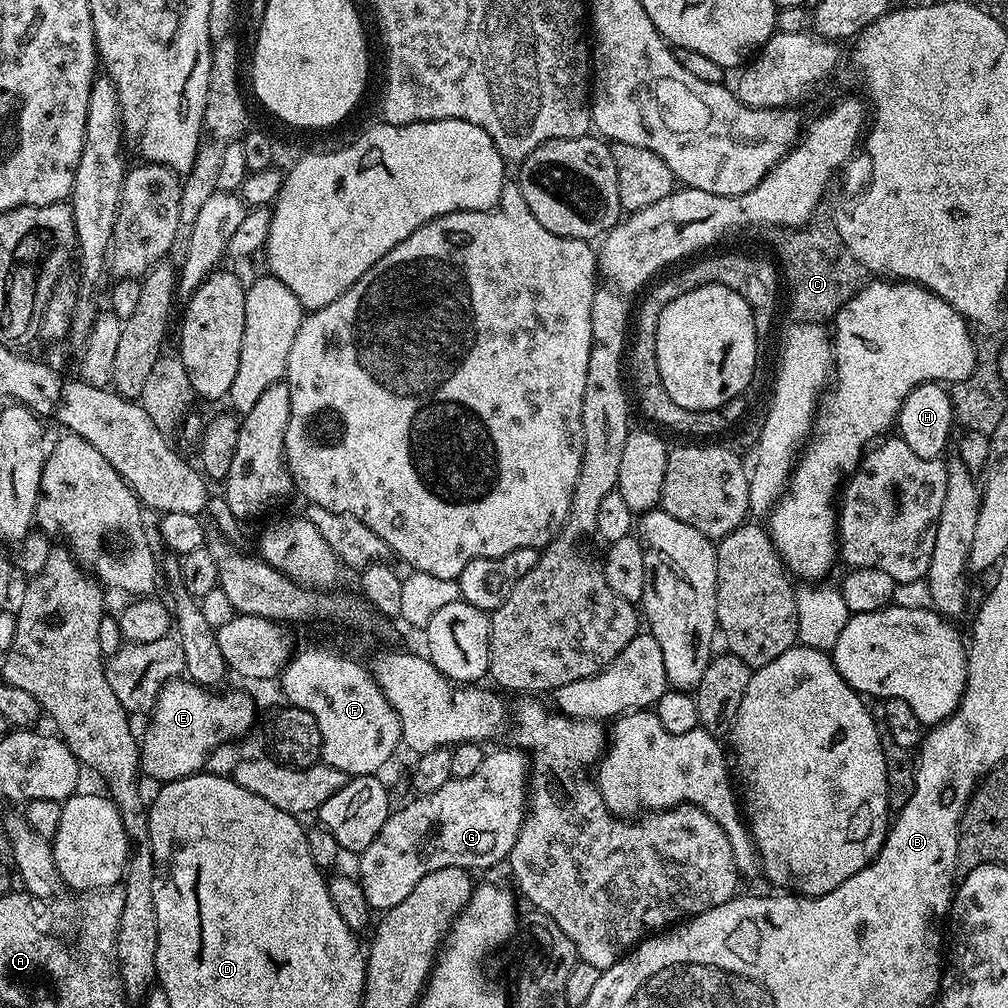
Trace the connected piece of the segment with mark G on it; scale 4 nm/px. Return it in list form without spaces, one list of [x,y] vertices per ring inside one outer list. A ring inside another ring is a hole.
[[[515,746],[507,747],[501,752],[489,751],[485,755],[482,766],[478,766],[478,770],[474,774],[470,774],[470,778],[450,779],[445,782],[444,786],[440,786],[433,792],[417,795],[415,797],[417,800],[410,801],[405,808],[400,808],[397,812],[395,809],[389,815],[388,820],[382,826],[382,830],[378,830],[378,838],[374,838],[374,842],[370,842],[370,846],[366,846],[366,850],[359,853],[358,856],[358,860],[360,860],[358,879],[362,886],[362,894],[366,894],[366,902],[370,902],[373,910],[387,910],[398,906],[398,902],[402,902],[402,898],[406,898],[406,894],[410,894],[410,890],[414,890],[414,886],[418,886],[418,882],[422,882],[422,878],[426,878],[426,874],[434,874],[434,870],[446,870],[447,868],[477,870],[476,868],[492,868],[495,864],[503,865],[507,861],[514,842],[518,842],[518,834],[528,807],[528,778],[530,775],[529,757]]]

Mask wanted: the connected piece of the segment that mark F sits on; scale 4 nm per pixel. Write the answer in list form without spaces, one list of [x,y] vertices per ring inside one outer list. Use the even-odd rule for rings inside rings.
[[[304,648],[295,653],[288,665],[284,667],[278,684],[284,687],[284,696],[289,705],[301,708],[314,714],[314,722],[318,722],[318,730],[322,738],[323,763],[342,770],[347,776],[371,776],[379,773],[380,767],[401,747],[400,723],[398,714],[386,702],[386,694],[373,678],[367,663],[359,664],[352,656],[343,656],[332,648]]]

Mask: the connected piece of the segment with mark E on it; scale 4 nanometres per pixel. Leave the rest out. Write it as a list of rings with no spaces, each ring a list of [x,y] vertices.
[[[181,678],[160,691],[150,719],[139,741],[140,771],[147,779],[149,776],[155,782],[167,782],[195,776],[219,744],[228,744],[251,730],[252,723],[257,723],[258,712],[256,716],[256,704],[244,692],[220,693]]]

